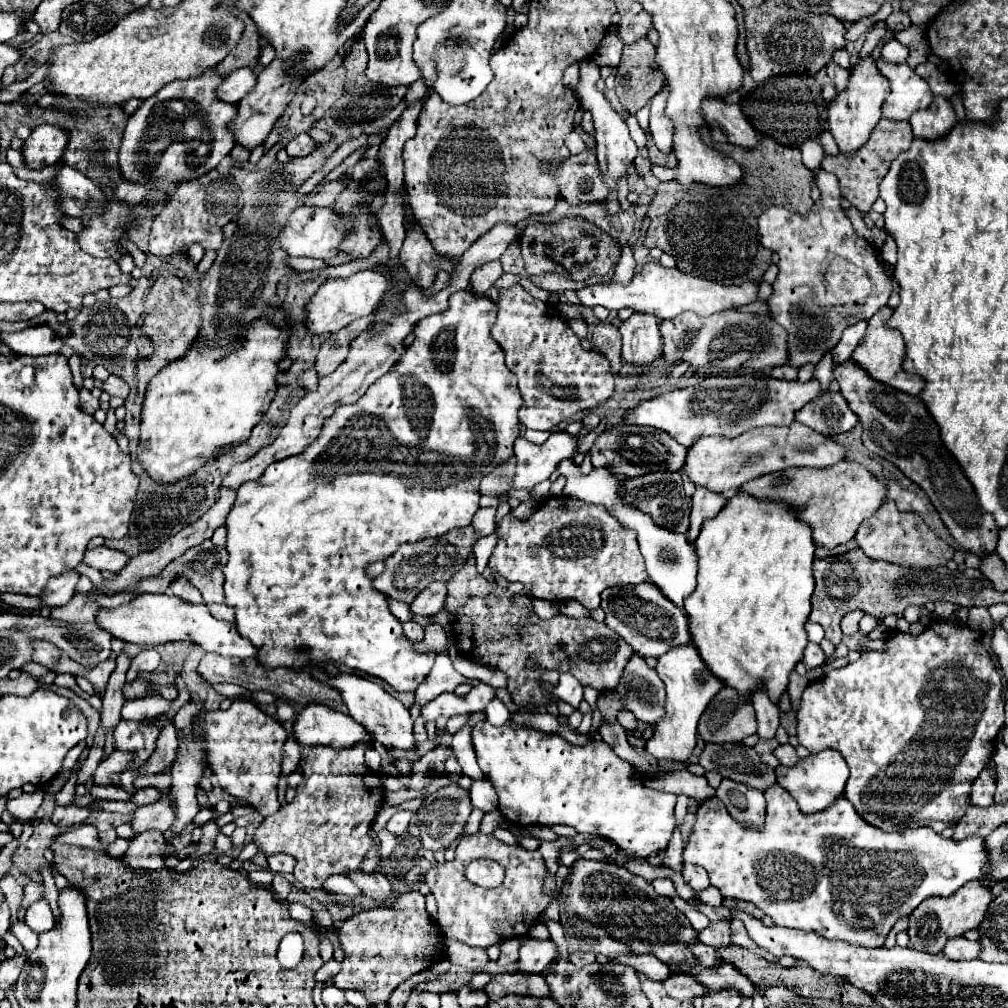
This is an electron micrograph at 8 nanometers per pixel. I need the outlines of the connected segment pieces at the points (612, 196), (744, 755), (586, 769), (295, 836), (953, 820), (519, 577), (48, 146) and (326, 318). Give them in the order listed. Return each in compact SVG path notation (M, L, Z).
M580 59L580 61L576 61L576 65L580 67L580 79L578 79L578 85L576 85L576 97L578 97L580 105L582 105L582 109L588 109L592 113L594 129L596 129L596 135L594 137L598 141L596 155L598 155L600 167L604 167L604 177L608 179L608 187L610 187L610 193L606 197L608 213L618 213L620 211L620 205L618 205L618 195L616 195L616 179L622 177L622 175L626 175L628 165L638 155L638 147L636 147L636 143L632 141L632 137L628 133L626 121L612 109L610 101L596 87L596 83L600 79L600 67L596 65L596 61L594 59Z
M704 743L698 761L706 771L716 771L722 777L734 779L760 791L776 783L774 769L760 761L754 749L736 743Z
M484 721L482 727L474 727L472 741L478 765L484 775L494 783L500 799L500 811L510 823L520 827L550 827L556 823L570 825L578 833L594 833L606 837L616 843L618 849L634 853L638 859L646 859L666 849L676 825L676 795L646 787L642 773L632 763L620 759L608 743L590 743L586 747L574 747L556 733L544 733L516 723L494 727L488 721Z
M356 743L354 747L342 747L334 749L330 745L314 745L302 759L300 759L300 769L302 769L302 783L298 785L298 793L292 803L280 807L274 815L266 817L264 823L254 831L252 841L260 847L262 853L274 855L274 853L288 853L296 859L296 869L294 869L294 879L306 887L306 889L318 889L322 887L324 879L334 873L346 873L362 867L362 859L366 851L372 845L372 837L368 835L368 829L374 821L376 811L382 805L382 787L380 779L374 773L364 773L364 775L354 775L348 773L346 769L352 767L346 763L346 759L364 759L364 751L370 745Z
M934 621L920 635L892 631L884 639L882 651L862 653L862 657L858 661L848 663L846 667L840 667L840 669L832 669L822 679L812 681L802 695L796 737L798 737L800 745L806 747L810 753L818 753L822 749L836 749L842 753L842 757L846 759L846 763L850 767L850 779L846 783L844 797L854 805L854 809L866 823L870 823L882 831L904 831L908 827L926 825L926 827L932 827L936 833L942 833L946 827L956 825L958 819L962 817L962 813L968 809L970 787L972 787L976 775L980 775L980 771L992 759L994 739L996 739L1002 723L1004 723L1004 685L1002 685L1002 677L1000 677L1000 671L996 669L994 659L982 645L982 635L968 627L956 627L950 621Z
M548 497L526 521L518 521L506 515L498 525L498 545L490 557L488 567L500 573L508 581L522 583L532 595L548 601L574 599L586 609L596 609L600 605L600 593L610 585L636 585L648 581L644 569L644 559L638 551L636 533L626 531L618 521L600 505L586 505L570 497Z
M42 123L32 129L32 135L24 141L24 159L30 169L42 169L60 161L68 145L68 129Z
M368 269L354 273L346 279L330 279L326 281L316 295L308 303L308 315L306 315L306 325L310 333L334 333L352 323L358 317L370 315L378 305L384 293L388 291L388 277L380 269Z

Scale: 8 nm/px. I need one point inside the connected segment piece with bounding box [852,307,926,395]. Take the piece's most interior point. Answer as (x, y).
(881, 352)

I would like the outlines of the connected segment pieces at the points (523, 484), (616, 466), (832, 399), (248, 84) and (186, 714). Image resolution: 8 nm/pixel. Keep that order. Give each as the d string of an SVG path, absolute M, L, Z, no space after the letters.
M554 431L544 445L534 445L528 439L518 437L514 445L514 455L518 457L514 489L532 489L546 481L560 459L576 455L578 441L578 435L570 435L566 431Z
M622 425L616 429L606 429L590 449L594 467L612 467L616 473L626 477L646 475L654 471L680 471L686 463L688 449L676 443L668 433L652 427L638 425Z
M824 393L800 411L796 411L796 421L812 427L822 435L840 435L850 431L858 417L850 411L846 399L840 393Z
M240 67L224 77L224 83L218 87L220 99L226 103L238 103L256 87L256 73L250 67Z
M190 701L188 705L184 705L184 707L174 715L174 725L176 725L176 729L182 729L182 731L186 733L188 739L190 739L190 723L192 723L192 715L196 715L196 713L200 713L200 711L202 711L202 707Z

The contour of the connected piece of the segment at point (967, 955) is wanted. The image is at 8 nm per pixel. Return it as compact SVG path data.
M952 937L946 941L942 955L946 955L948 959L954 961L962 961L962 959L976 959L980 953L980 945L978 941L968 941L964 937Z

